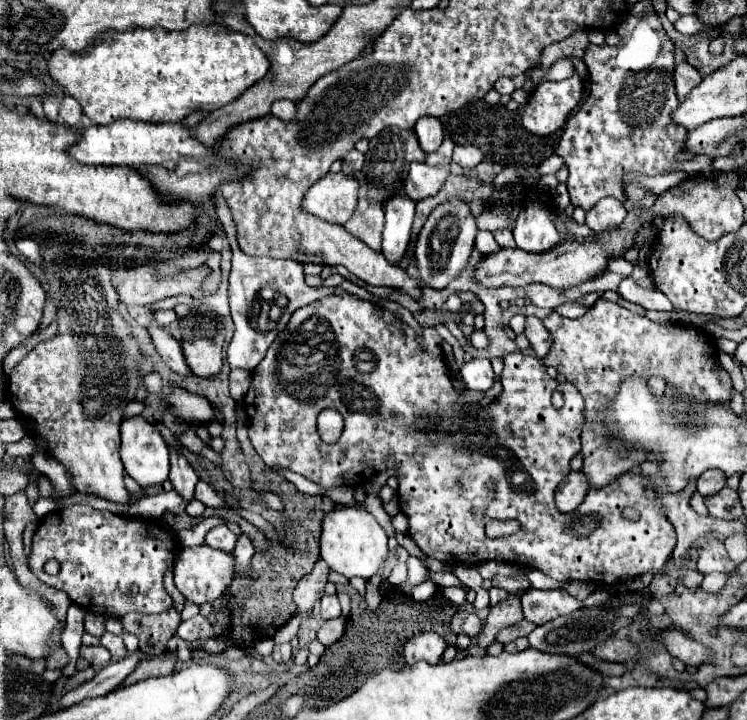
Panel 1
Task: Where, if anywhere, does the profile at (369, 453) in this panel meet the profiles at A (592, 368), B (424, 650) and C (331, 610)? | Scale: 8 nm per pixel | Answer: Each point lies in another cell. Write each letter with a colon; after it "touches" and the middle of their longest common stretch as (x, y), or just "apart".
A: touches (585, 411)
B: apart
C: apart

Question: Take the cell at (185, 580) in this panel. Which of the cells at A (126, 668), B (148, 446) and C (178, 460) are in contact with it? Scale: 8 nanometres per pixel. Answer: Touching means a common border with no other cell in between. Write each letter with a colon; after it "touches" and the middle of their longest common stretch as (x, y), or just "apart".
A: apart
B: apart
C: apart

